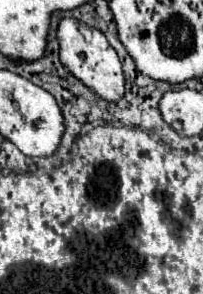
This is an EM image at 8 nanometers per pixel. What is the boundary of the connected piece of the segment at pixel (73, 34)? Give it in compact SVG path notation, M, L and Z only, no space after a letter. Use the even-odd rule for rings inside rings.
M64 18L58 24L58 38L60 38L60 60L76 78L80 78L88 88L92 88L100 98L104 98L108 102L120 100L124 96L126 82L124 82L120 58L100 30L90 28L86 32L82 22L78 22L74 18Z

